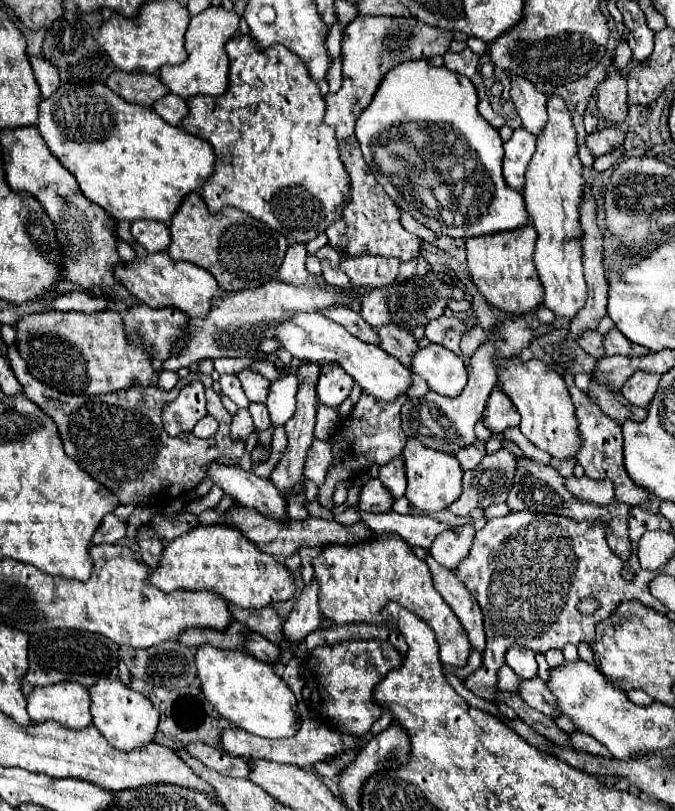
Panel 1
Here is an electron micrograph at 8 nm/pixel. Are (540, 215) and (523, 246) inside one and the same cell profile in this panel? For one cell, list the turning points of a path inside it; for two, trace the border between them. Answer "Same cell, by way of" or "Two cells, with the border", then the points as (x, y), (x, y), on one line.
Two cells, with the border (530, 222), (534, 225), (538, 235), (534, 250), (534, 264), (544, 289), (543, 304)

